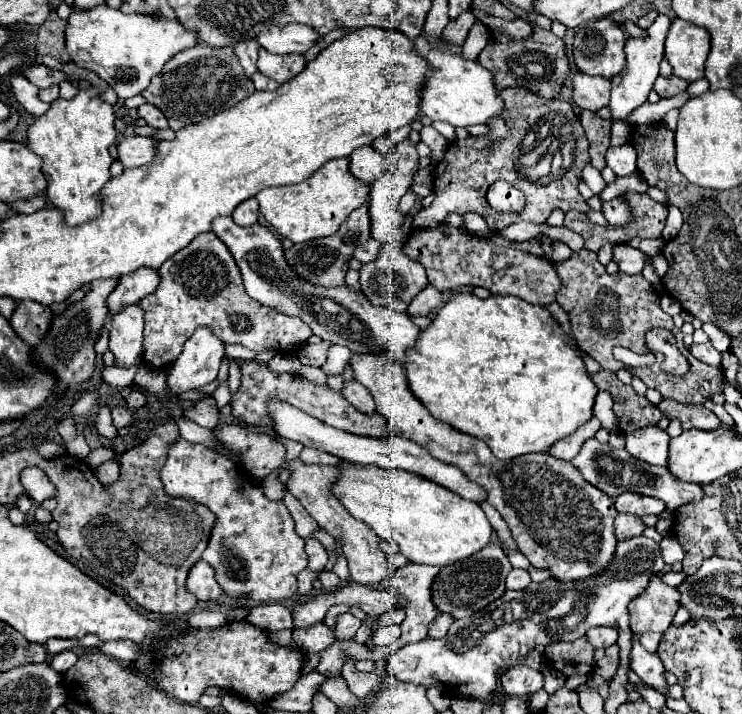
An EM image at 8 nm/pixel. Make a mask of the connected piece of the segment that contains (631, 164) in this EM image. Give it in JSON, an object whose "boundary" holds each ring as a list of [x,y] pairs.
{"boundary":[[[624,144],[618,148],[608,148],[606,164],[612,168],[618,176],[630,176],[636,170],[636,150],[632,144]]]}

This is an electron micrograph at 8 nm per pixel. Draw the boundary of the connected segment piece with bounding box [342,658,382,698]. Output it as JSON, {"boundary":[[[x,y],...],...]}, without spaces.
{"boundary":[[[346,660],[346,664],[344,664],[344,668],[342,668],[342,676],[344,676],[344,680],[348,682],[348,686],[350,686],[350,690],[358,696],[358,698],[366,698],[368,694],[376,694],[378,690],[380,690],[380,685],[382,681],[380,677],[376,674],[364,674],[364,672],[360,672],[360,670],[356,670],[356,666],[354,666],[354,660]]]}

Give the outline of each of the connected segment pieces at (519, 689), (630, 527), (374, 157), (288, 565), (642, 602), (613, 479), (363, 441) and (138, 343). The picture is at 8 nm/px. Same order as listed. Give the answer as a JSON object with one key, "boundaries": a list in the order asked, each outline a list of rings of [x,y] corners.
{"boundaries":[[[[514,666],[502,674],[500,682],[502,682],[502,688],[508,696],[528,698],[530,694],[534,694],[542,688],[544,676],[542,676],[542,672],[538,672],[534,668]]],[[[618,514],[614,520],[614,536],[618,540],[628,540],[634,536],[640,536],[644,532],[644,522],[640,518],[634,518],[634,514]]],[[[362,146],[350,156],[350,172],[364,184],[372,184],[384,174],[382,160],[384,156],[380,156],[372,146]]],[[[184,438],[170,446],[160,480],[168,496],[188,498],[214,512],[216,522],[202,558],[214,568],[226,596],[248,596],[266,604],[292,598],[292,586],[298,586],[296,576],[308,566],[308,556],[284,502],[268,500],[262,486],[252,484],[250,476],[226,456]]],[[[654,576],[644,594],[630,602],[630,628],[636,634],[640,634],[642,630],[664,632],[680,606],[678,600],[678,588],[672,588],[664,584],[660,576]]],[[[588,438],[582,444],[580,452],[570,460],[570,464],[580,470],[582,478],[586,482],[590,482],[592,486],[606,492],[612,498],[616,498],[622,492],[636,492],[642,496],[652,496],[652,498],[662,500],[670,512],[674,512],[678,506],[682,506],[686,502],[696,502],[698,498],[702,498],[702,488],[698,484],[682,482],[682,480],[674,478],[668,468],[662,468],[662,466],[658,468],[658,466],[650,466],[646,462],[638,462],[626,450],[616,450],[610,444],[598,442],[596,438]]],[[[270,402],[270,414],[272,414],[274,422],[276,422],[274,424],[274,430],[280,436],[290,438],[290,440],[296,440],[296,442],[302,442],[304,446],[312,446],[312,448],[324,450],[328,454],[334,454],[334,456],[338,456],[342,460],[350,460],[350,462],[356,462],[356,464],[376,464],[376,466],[384,466],[384,468],[400,468],[400,470],[414,472],[414,474],[418,474],[422,478],[428,478],[428,480],[432,480],[432,482],[436,482],[436,484],[452,490],[460,498],[472,500],[476,504],[484,502],[486,496],[488,496],[486,490],[482,486],[478,486],[476,482],[470,482],[460,468],[456,468],[452,464],[446,464],[442,460],[434,458],[428,450],[424,450],[416,442],[412,442],[408,438],[402,438],[398,434],[394,434],[390,438],[354,436],[350,432],[328,428],[326,424],[316,422],[316,418],[310,418],[308,414],[302,414],[302,410],[294,408],[294,406],[286,406],[282,402]]],[[[126,306],[126,310],[112,316],[112,328],[110,328],[110,352],[114,354],[116,366],[128,368],[142,362],[142,330],[144,330],[144,316],[140,306]]]]}

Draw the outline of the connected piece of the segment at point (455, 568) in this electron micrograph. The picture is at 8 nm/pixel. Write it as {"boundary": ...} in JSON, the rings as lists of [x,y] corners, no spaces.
{"boundary":[[[494,540],[488,546],[484,546],[478,554],[472,554],[470,558],[464,558],[462,562],[444,566],[438,572],[438,576],[432,580],[432,586],[430,586],[432,602],[438,612],[446,612],[454,620],[468,618],[504,594],[506,590],[504,580],[510,570],[512,566],[504,554],[504,548],[500,546],[500,542]]]}

